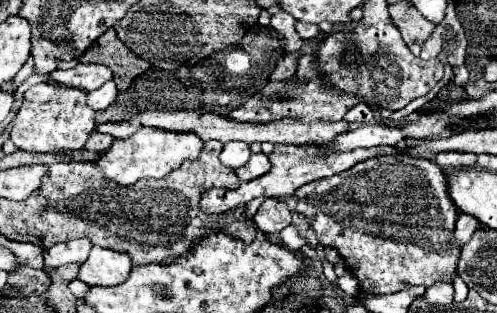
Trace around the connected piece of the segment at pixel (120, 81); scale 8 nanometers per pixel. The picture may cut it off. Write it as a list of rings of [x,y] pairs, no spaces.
[[[109,28],[103,36],[99,36],[93,42],[93,46],[89,46],[83,52],[83,56],[79,60],[111,66],[111,70],[115,72],[115,84],[121,92],[129,88],[133,78],[137,78],[139,74],[143,74],[147,70],[145,64],[151,66],[149,62],[145,62],[143,58],[139,58],[131,50],[127,50],[127,46],[123,42],[119,42],[113,28]]]

